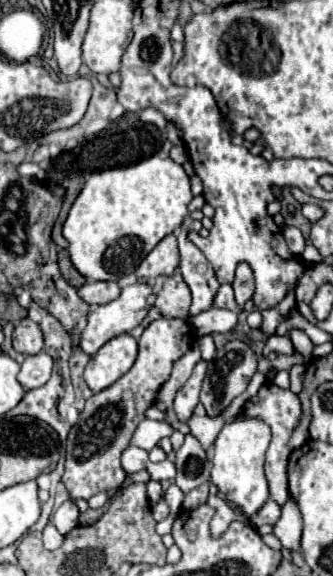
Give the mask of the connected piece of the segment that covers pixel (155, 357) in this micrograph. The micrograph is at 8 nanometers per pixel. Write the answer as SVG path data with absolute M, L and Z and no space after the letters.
M160 317L152 321L138 341L138 359L132 369L114 385L88 399L78 423L68 435L66 471L62 475L62 483L70 497L88 501L98 491L122 485L126 473L120 467L120 455L130 445L130 437L144 419L144 411L154 403L158 389L168 381L174 361L180 359L188 347L192 347L192 339L194 331L186 319Z

